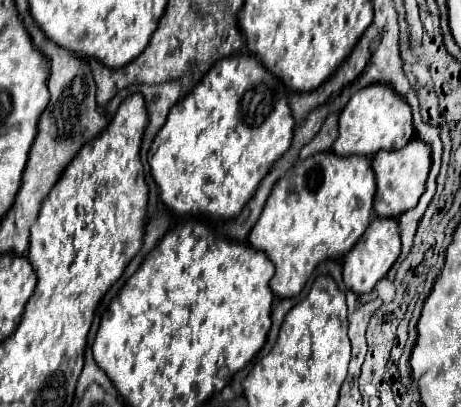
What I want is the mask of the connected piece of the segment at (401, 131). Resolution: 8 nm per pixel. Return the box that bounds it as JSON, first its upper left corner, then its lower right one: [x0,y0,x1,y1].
[333,84,415,156]

